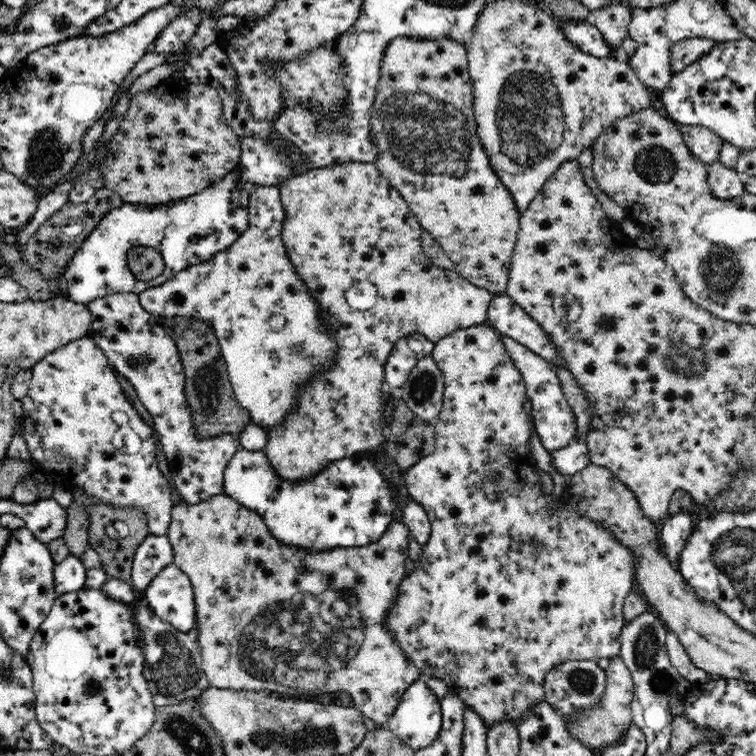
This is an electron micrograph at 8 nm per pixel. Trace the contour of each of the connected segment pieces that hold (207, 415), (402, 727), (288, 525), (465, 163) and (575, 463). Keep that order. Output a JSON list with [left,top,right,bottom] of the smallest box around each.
[[158,318,252,439],[385,679,442,751],[224,448,394,552],[368,36,519,294],[550,437,591,476]]

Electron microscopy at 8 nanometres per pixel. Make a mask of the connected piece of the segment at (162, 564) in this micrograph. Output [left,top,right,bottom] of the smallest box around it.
[131,535,174,590]

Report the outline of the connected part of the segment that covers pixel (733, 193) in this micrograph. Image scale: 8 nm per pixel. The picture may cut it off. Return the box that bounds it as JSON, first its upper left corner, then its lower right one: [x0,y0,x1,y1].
[707,160,746,200]

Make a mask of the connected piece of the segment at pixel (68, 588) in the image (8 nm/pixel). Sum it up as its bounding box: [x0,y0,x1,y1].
[54,555,86,596]

